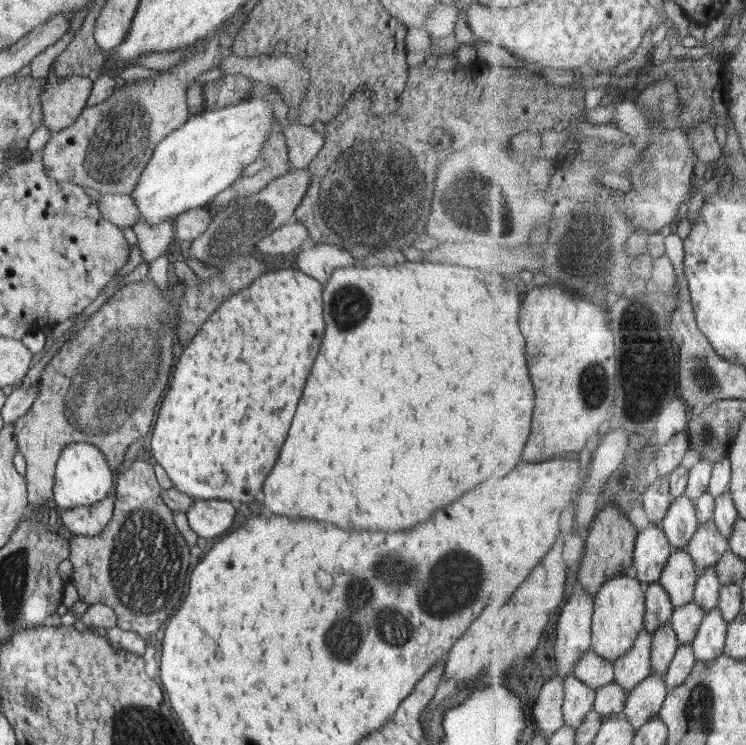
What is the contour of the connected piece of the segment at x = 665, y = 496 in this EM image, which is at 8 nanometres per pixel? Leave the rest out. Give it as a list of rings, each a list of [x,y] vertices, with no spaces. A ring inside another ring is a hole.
[[[660,477],[648,486],[642,498],[648,517],[656,524],[662,524],[677,499],[672,492],[671,481],[667,477]]]

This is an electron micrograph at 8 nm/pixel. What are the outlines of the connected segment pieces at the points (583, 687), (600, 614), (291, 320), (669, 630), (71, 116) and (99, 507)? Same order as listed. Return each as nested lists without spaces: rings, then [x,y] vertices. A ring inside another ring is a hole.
[[[576,676],[568,677],[566,684],[566,722],[580,728],[588,719],[590,712],[595,709],[599,689]]]
[[[630,574],[616,577],[602,587],[596,600],[595,626],[593,627],[593,649],[596,652],[616,662],[635,648],[640,635],[647,629],[649,607],[646,587],[647,584],[640,578],[632,577]]]
[[[288,268],[265,272],[255,278],[248,288],[230,296],[208,318],[188,346],[173,347],[172,367],[176,368],[174,374],[170,374],[170,388],[158,408],[150,448],[175,489],[193,500],[241,500],[248,503],[256,498],[262,490],[262,480],[276,464],[278,452],[288,436],[322,334],[322,283],[301,270]],[[218,460],[228,460],[228,464],[236,468],[236,482],[218,480],[220,484],[212,484],[214,470],[220,464]]]
[[[668,622],[664,627],[658,629],[655,633],[655,645],[653,650],[653,658],[655,663],[655,672],[667,677],[670,667],[674,663],[674,659],[680,650],[682,639],[678,635],[673,622]]]
[[[49,73],[40,94],[42,124],[52,133],[72,126],[85,109],[92,86],[89,76],[58,78],[55,73]]]
[[[112,489],[104,500],[96,502],[95,505],[59,510],[59,524],[75,535],[100,534],[112,518],[114,505],[116,505],[116,490]]]

